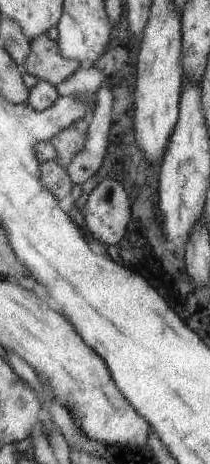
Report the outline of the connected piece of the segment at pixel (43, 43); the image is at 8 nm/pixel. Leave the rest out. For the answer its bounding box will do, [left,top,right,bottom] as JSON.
[24,34,81,87]

